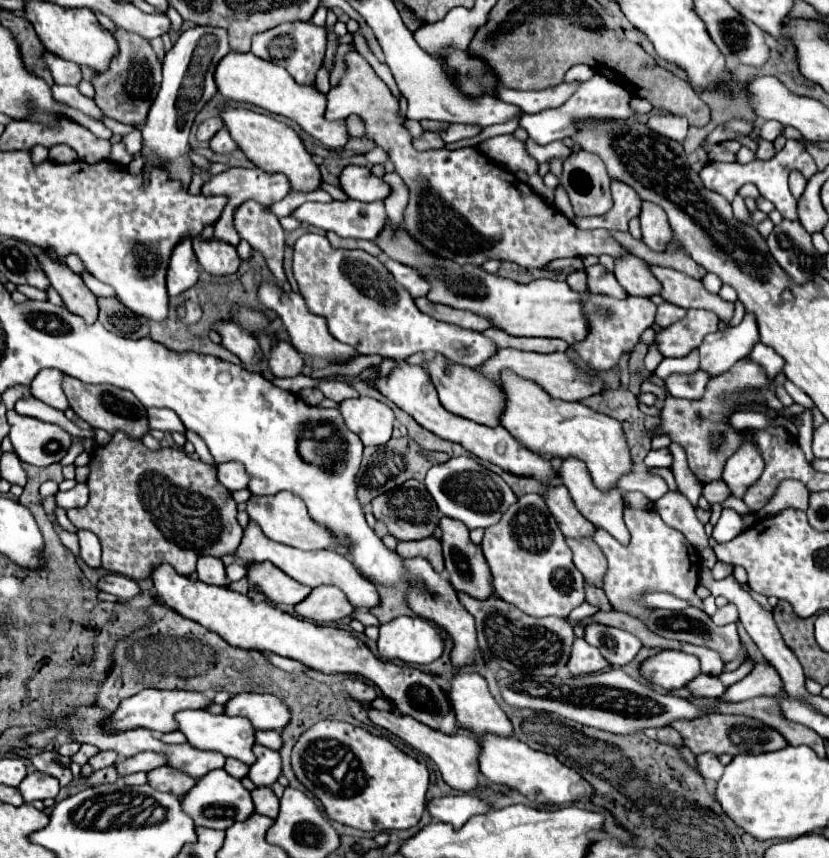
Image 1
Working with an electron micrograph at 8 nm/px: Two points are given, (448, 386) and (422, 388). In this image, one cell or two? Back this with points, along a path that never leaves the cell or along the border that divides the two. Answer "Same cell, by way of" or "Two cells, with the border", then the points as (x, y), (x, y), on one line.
Two cells, with the border (424, 365), (430, 374), (433, 386), (437, 391), (437, 396), (444, 409), (491, 428), (501, 426)

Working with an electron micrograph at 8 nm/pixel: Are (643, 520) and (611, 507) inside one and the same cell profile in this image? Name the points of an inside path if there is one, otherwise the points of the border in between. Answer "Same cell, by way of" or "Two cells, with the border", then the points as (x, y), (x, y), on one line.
Two cells, with the border (597, 528), (607, 531), (621, 544), (627, 545), (630, 542), (631, 535), (623, 516), (626, 507)

